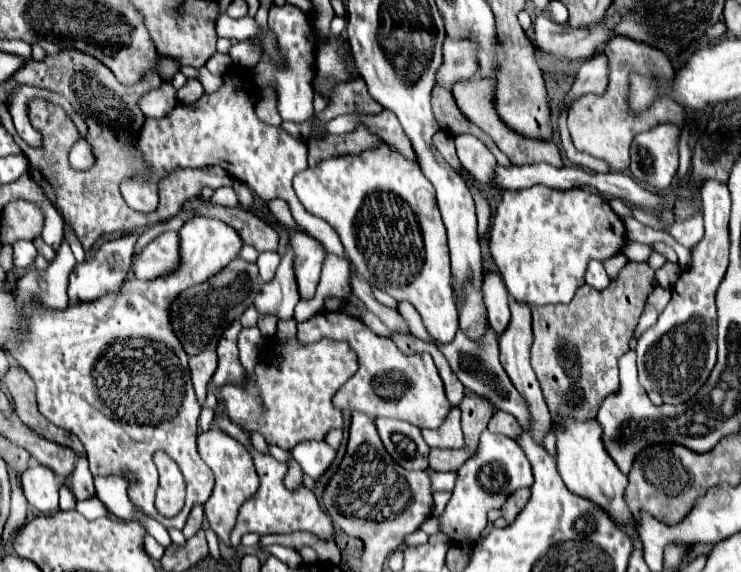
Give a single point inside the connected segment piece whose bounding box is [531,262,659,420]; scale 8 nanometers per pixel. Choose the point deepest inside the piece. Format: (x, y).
(577, 346)

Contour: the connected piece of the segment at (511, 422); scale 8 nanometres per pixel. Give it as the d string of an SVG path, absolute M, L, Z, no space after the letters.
M497 410L491 420L489 420L489 430L503 434L503 436L511 436L511 438L519 438L519 434L523 434L523 428L519 426L519 422L515 422L515 418L511 418L511 414Z

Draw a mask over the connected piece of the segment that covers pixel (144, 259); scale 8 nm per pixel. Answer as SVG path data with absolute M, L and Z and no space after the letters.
M165 232L143 248L135 258L133 272L139 280L155 280L171 274L175 266L179 266L179 234Z

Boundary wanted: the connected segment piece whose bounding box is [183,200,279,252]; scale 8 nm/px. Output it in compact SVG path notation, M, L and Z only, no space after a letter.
M193 200L189 204L185 204L183 210L197 210L203 216L211 216L217 218L225 224L229 224L245 244L251 244L257 252L275 252L277 250L277 232L267 226L261 218L257 218L255 214L241 210L241 208L225 208L225 206L209 206L207 202L201 204L199 200Z

